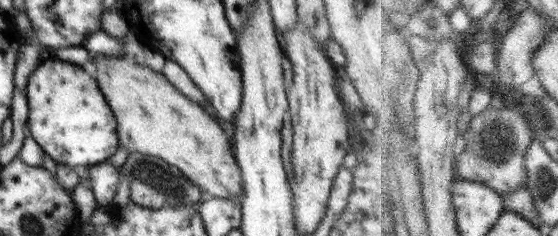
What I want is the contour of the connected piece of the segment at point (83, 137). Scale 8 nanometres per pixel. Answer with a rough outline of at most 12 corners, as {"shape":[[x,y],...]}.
{"shape":[[58,58],[27,84],[27,135],[57,164],[116,154],[95,77]]}

